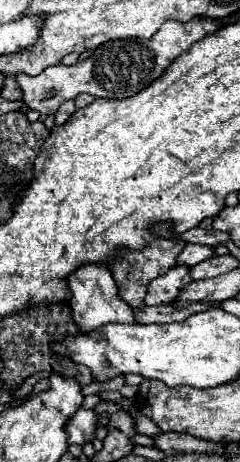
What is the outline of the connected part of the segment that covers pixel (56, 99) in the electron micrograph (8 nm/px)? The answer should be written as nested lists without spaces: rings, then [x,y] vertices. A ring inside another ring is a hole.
[[[196,18],[188,24],[168,20],[150,40],[110,40],[108,44],[96,48],[86,60],[78,60],[72,66],[48,66],[38,76],[16,74],[16,82],[24,92],[24,104],[32,110],[38,110],[42,116],[56,114],[64,100],[72,100],[82,92],[88,92],[94,98],[128,98],[156,80],[170,66],[170,62],[186,52],[194,42],[202,40],[210,32],[216,32],[220,26],[222,24],[218,20]]]

